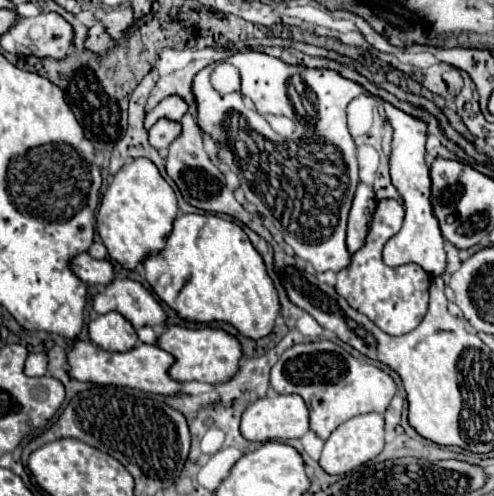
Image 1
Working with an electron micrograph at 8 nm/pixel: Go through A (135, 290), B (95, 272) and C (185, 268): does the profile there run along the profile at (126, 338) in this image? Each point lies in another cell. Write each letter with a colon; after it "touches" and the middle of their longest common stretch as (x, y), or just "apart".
A: touches (120, 314)
B: apart
C: apart

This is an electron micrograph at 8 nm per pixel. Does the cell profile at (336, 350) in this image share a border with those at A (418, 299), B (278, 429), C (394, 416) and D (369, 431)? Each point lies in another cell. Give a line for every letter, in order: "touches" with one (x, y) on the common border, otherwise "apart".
A: apart
B: touches (302, 400)
C: touches (390, 403)
D: touches (350, 418)

